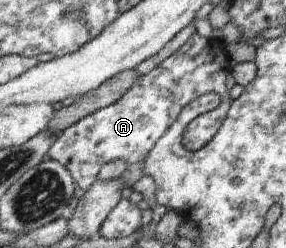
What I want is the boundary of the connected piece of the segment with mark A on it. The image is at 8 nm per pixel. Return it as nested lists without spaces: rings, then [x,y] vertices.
[[[195,33],[177,53],[162,61],[157,69],[139,77],[137,83],[117,103],[80,119],[63,131],[50,149],[47,159],[63,164],[71,172],[75,183],[85,192],[89,191],[105,163],[119,158],[129,165],[147,159],[155,144],[180,118],[183,109],[205,93],[217,93],[220,104],[189,123],[182,139],[189,151],[203,149],[219,133],[227,110],[231,107],[227,77],[232,69],[228,48],[222,41]]]

